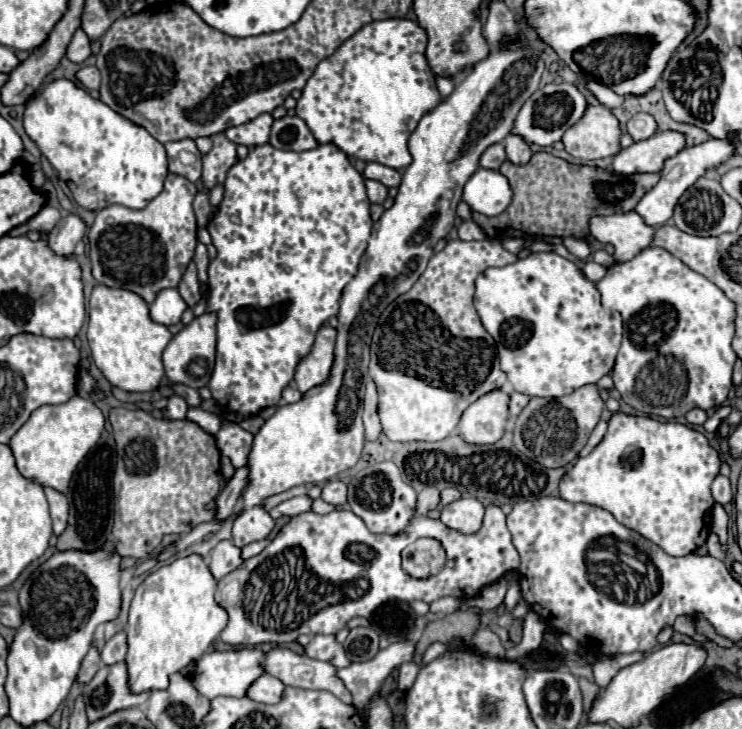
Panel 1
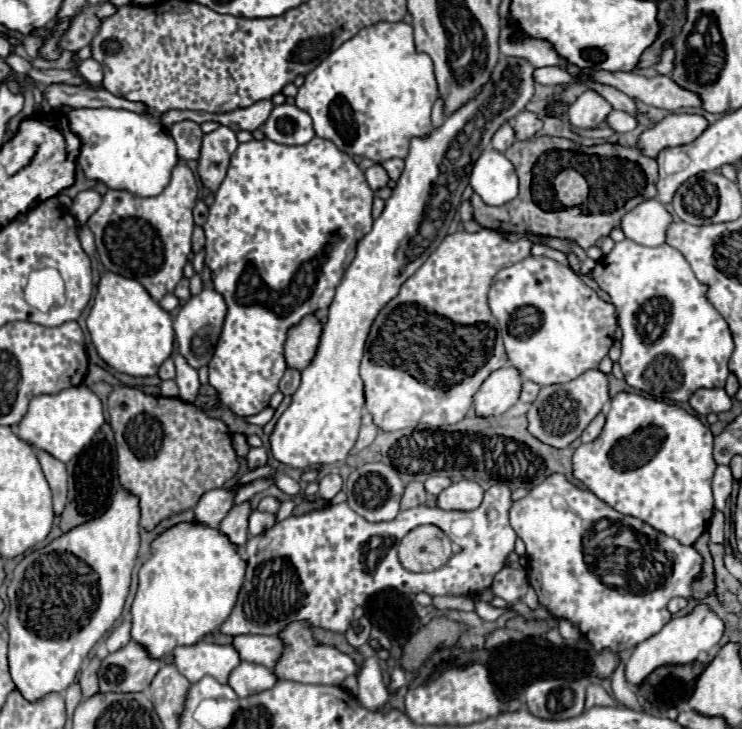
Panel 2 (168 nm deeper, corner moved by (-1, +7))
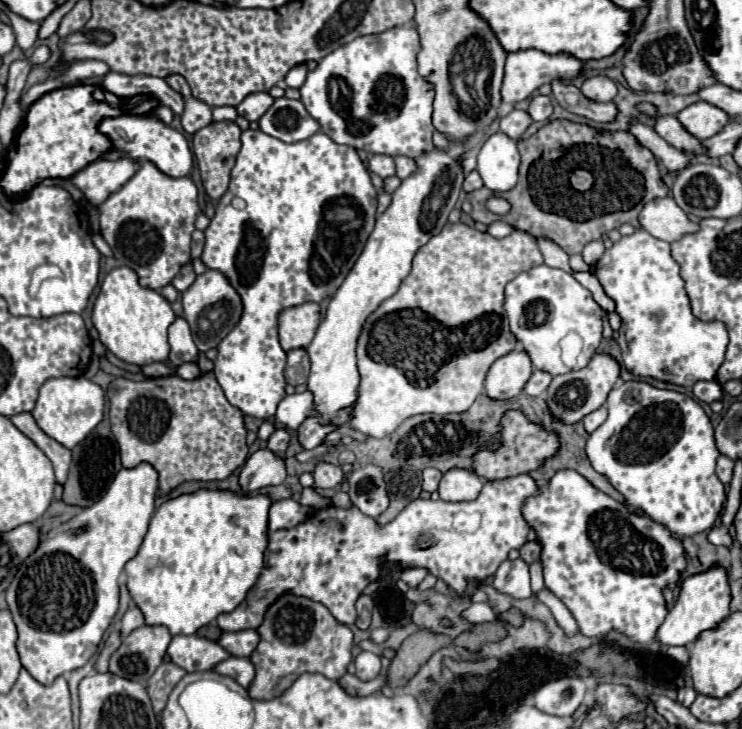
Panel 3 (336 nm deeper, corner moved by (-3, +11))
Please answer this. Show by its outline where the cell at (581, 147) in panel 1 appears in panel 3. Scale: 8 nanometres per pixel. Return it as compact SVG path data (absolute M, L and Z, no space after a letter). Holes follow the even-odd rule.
M593 76L583 82L581 92L583 92L583 96L587 96L589 100L595 100L595 102L611 102L617 96L617 84L611 82L609 78Z

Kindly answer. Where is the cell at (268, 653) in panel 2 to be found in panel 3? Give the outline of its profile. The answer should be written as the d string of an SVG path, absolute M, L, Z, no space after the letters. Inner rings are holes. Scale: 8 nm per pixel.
M241 630L241 632L225 632L219 638L219 644L231 654L231 656L245 656L249 658L251 652L259 644L259 632L257 630Z

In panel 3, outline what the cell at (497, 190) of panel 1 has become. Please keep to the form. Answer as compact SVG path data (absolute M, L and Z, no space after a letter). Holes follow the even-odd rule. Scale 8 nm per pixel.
M501 132L489 136L479 150L477 172L491 192L503 194L513 190L519 178L519 152L515 140Z

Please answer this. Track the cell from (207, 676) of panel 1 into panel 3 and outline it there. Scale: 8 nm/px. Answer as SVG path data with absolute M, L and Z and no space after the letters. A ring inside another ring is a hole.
M173 636L169 650L169 658L187 672L205 672L213 670L215 664L227 660L231 654L213 640L193 636Z

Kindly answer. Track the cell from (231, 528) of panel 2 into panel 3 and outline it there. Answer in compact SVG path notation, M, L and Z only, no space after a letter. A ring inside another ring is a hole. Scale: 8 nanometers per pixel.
M267 448L257 450L247 458L245 466L241 468L241 474L239 474L241 494L257 492L265 486L277 486L285 480L285 476L287 474L285 474L283 460L275 458L275 454L269 452Z

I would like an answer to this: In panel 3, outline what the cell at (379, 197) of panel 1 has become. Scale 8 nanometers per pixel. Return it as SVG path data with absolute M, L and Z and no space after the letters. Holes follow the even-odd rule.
M371 156L369 160L369 170L379 174L381 178L389 178L395 176L395 164L391 156Z

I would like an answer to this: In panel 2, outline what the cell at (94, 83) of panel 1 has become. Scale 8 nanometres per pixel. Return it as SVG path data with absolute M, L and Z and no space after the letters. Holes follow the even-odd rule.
M93 58L83 60L77 70L79 70L79 74L81 74L85 80L89 80L89 82L95 84L95 86L103 82L103 68L101 68L101 64L97 64Z

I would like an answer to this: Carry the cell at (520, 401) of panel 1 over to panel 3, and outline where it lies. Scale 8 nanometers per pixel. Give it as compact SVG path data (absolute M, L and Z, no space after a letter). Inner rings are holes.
M535 370L531 374L527 386L525 386L525 394L529 394L529 396L543 396L549 384L551 384L551 374L541 372L541 370Z

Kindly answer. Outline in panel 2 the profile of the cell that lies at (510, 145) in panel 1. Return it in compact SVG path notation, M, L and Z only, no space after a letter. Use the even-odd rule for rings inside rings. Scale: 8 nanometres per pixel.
M523 110L517 116L517 120L513 122L513 130L515 130L519 140L527 140L527 138L535 136L535 132L541 130L541 126L543 126L543 120L537 114L529 112L529 110Z

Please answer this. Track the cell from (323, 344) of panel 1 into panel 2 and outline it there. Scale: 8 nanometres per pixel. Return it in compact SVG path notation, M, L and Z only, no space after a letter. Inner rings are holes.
M305 316L301 322L289 328L285 340L285 360L289 368L303 370L317 352L323 324L313 316Z

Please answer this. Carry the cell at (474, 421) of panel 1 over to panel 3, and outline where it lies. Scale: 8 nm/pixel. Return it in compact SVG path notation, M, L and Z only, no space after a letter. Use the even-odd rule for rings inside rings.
M509 352L495 360L485 378L485 394L491 400L511 400L521 394L533 366L525 352Z

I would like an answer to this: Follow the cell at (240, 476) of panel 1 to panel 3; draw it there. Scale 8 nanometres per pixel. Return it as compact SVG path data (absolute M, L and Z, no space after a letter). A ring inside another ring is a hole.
M275 430L267 440L267 450L285 452L287 444L289 444L289 432L287 430Z

